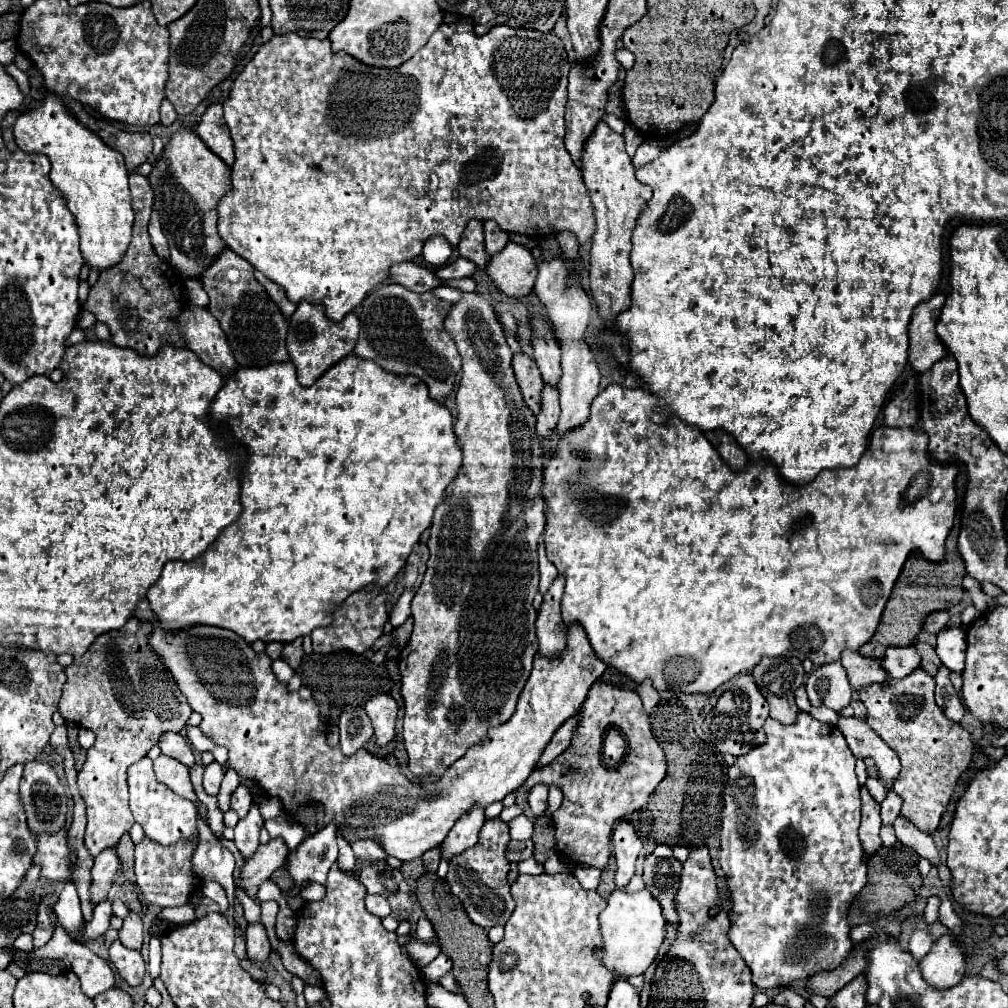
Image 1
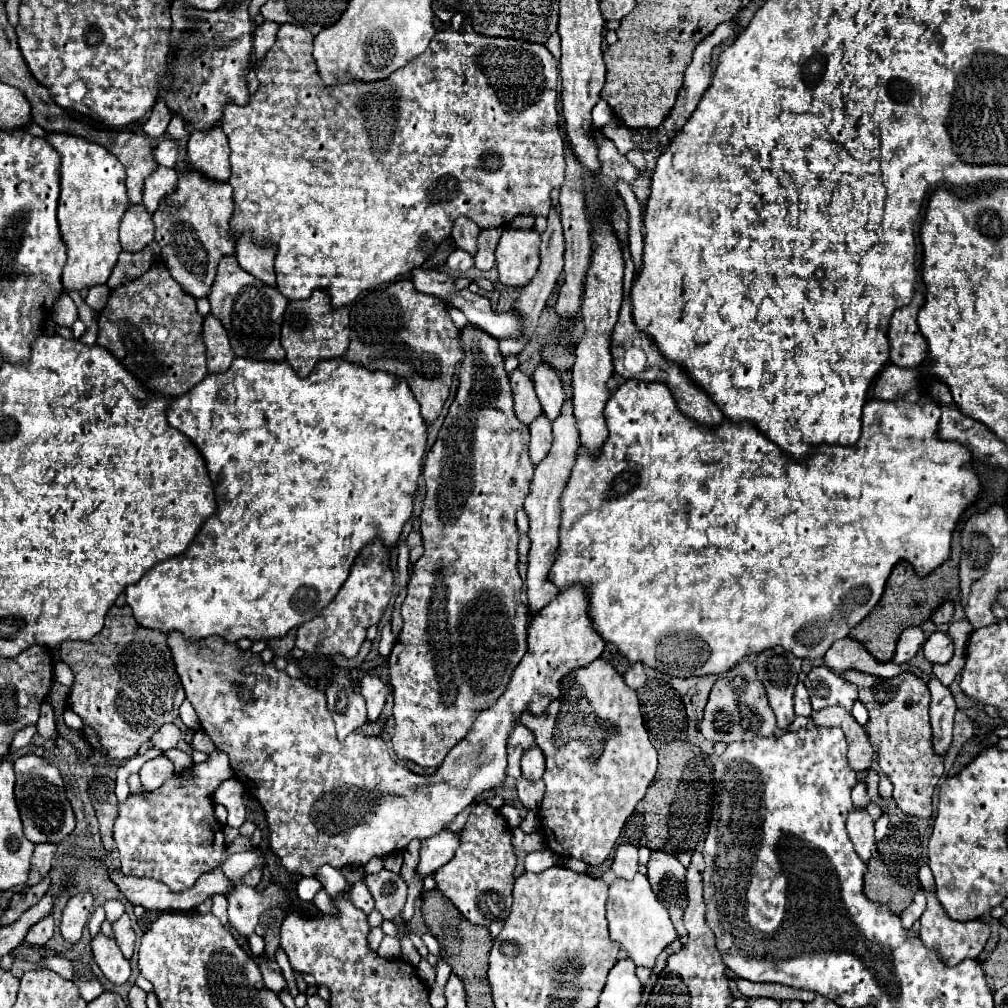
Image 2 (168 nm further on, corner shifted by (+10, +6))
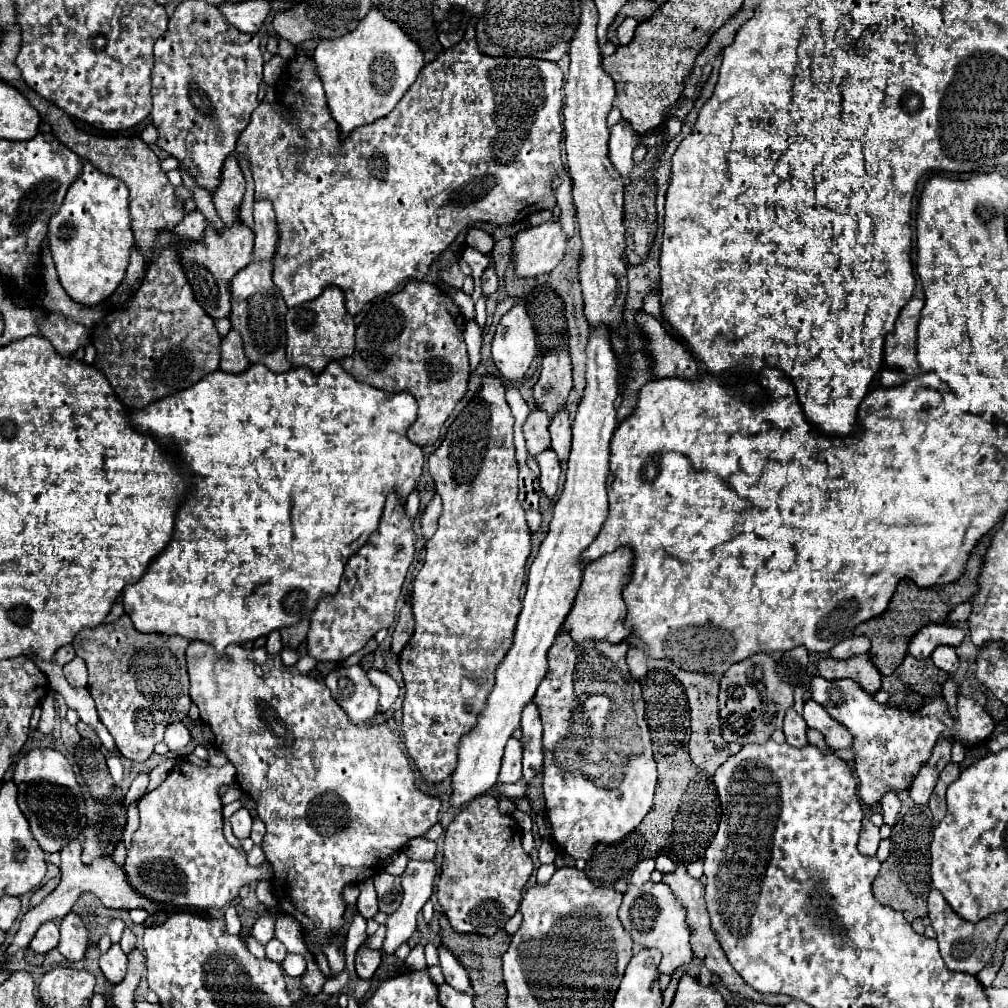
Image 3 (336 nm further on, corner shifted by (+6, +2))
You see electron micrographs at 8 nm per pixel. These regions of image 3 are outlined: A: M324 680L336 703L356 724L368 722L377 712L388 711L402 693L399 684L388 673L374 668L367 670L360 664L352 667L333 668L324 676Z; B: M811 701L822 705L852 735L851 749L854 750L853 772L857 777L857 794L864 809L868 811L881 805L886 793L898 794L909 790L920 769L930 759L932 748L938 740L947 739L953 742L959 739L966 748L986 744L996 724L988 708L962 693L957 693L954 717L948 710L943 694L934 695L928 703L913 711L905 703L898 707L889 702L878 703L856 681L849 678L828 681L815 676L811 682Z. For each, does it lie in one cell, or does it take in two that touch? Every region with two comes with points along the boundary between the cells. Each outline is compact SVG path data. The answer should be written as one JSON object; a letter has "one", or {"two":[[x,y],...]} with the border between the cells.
{"A":{"two":[[368,670],[368,678],[378,692],[377,711]]},"B":"one"}

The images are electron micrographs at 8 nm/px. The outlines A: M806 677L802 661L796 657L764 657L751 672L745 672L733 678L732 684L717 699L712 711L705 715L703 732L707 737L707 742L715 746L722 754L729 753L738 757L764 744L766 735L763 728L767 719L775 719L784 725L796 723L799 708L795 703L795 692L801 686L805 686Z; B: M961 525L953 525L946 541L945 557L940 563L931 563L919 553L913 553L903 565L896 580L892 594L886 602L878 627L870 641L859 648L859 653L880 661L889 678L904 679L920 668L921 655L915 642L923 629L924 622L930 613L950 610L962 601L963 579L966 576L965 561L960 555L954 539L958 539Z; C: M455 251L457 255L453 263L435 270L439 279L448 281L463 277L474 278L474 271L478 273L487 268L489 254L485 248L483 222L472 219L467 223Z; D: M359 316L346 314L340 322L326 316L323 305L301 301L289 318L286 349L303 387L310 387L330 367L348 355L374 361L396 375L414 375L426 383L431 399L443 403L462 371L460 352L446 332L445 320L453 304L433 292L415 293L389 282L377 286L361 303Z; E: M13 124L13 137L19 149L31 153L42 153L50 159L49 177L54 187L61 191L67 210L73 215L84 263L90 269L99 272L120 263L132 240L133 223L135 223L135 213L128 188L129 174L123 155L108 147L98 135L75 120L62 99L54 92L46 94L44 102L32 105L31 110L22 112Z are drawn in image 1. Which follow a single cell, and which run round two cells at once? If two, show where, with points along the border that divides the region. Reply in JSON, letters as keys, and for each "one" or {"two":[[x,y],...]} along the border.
{"A":{"two":[[751,672],[750,674],[755,685],[768,704],[769,717]]},"B":{"two":[[914,644],[898,647],[890,646],[884,655],[878,659]]},"C":{"two":[[457,255],[471,260],[478,270]]},"D":{"two":[[359,316],[358,337],[352,349],[353,353]]},"E":"one"}

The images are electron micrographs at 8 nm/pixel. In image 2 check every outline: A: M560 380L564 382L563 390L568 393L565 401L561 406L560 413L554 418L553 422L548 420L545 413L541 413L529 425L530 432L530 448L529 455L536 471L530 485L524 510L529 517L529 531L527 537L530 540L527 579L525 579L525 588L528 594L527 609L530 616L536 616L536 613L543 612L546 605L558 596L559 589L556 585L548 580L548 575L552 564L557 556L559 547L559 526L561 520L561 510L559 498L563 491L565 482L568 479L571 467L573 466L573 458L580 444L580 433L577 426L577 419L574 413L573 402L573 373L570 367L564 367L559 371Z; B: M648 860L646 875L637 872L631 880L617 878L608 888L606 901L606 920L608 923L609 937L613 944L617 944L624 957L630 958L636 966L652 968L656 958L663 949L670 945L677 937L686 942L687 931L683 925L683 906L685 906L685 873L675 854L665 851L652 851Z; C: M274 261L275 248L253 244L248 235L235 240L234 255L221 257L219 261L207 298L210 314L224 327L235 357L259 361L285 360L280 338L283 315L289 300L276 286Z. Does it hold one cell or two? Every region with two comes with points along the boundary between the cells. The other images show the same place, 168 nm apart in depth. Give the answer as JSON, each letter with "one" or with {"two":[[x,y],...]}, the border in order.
{"A":{"two":[[551,422],[551,443],[547,452],[535,464]]},"B":{"two":[[646,875],[651,891],[669,915],[671,923],[679,936]]},"C":{"two":[[234,254],[242,268],[256,279],[276,288]]}}

